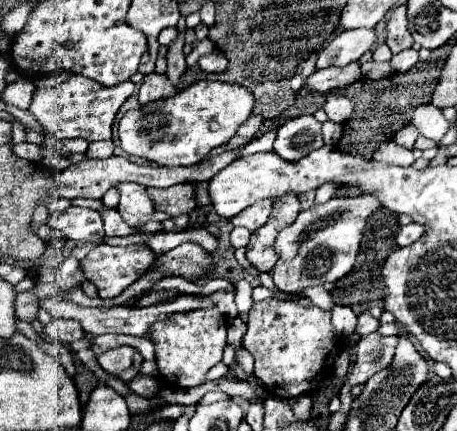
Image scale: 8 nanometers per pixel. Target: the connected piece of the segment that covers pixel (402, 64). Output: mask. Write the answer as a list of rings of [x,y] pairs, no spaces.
[[[414,48],[404,50],[404,52],[396,54],[396,56],[392,56],[390,62],[392,62],[392,66],[394,66],[396,72],[408,72],[408,70],[412,70],[414,64],[418,62],[418,52],[416,52]]]

